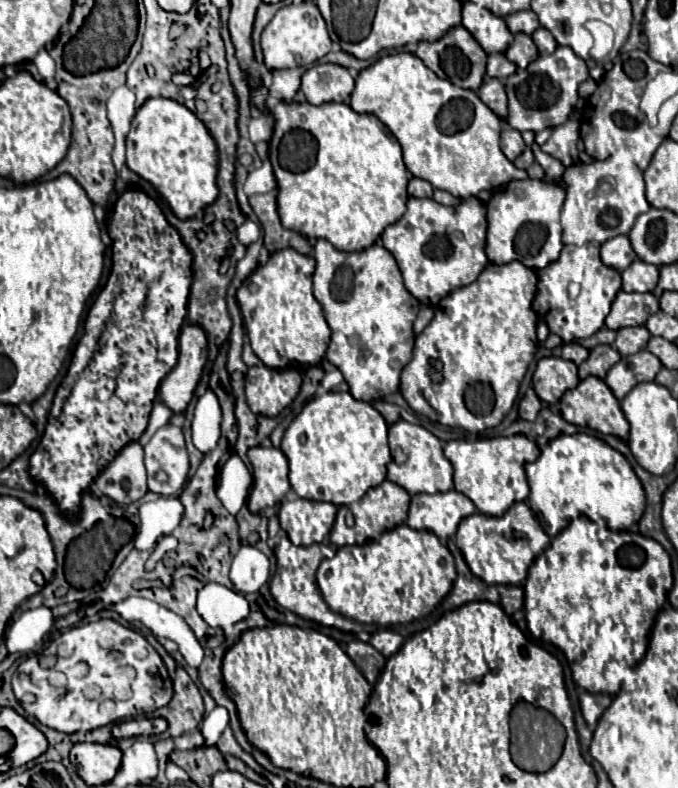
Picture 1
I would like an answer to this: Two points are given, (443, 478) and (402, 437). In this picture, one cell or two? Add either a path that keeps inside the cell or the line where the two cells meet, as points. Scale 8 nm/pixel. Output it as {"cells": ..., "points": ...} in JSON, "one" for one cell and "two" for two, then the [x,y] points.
{"cells":"one","points":[[420,464]]}

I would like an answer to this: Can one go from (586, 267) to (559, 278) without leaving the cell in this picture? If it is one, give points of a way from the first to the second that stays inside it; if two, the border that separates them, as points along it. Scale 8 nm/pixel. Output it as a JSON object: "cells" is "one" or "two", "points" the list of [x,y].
{"cells":"one","points":[[586,264]]}

